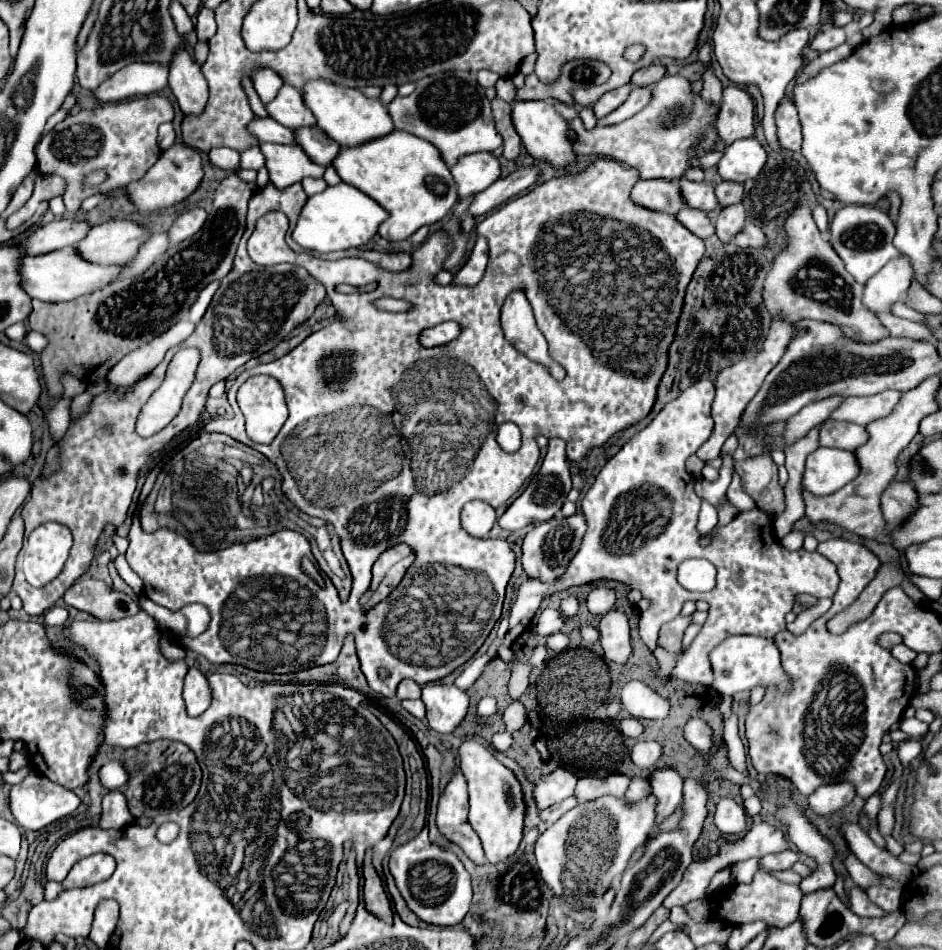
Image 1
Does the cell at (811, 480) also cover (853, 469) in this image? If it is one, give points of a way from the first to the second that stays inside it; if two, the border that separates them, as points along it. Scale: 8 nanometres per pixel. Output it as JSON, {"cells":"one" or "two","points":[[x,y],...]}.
{"cells":"one","points":[[817,487]]}

